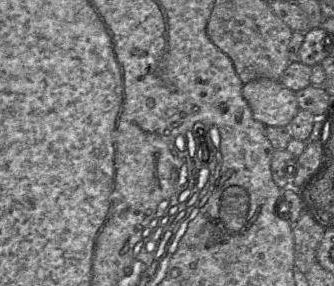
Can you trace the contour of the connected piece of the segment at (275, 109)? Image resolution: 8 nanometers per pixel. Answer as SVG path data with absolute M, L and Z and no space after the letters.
M252 80L243 84L242 94L254 119L264 126L287 127L300 110L295 92L278 80Z

